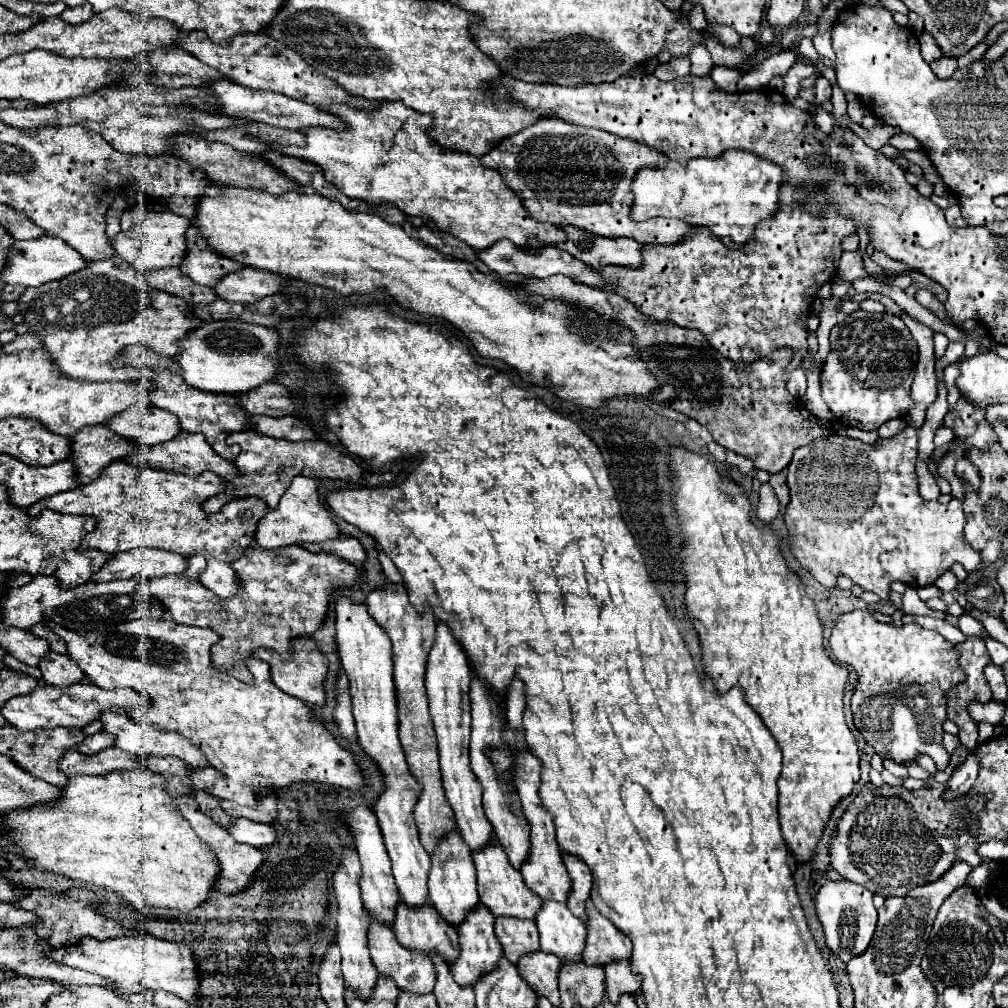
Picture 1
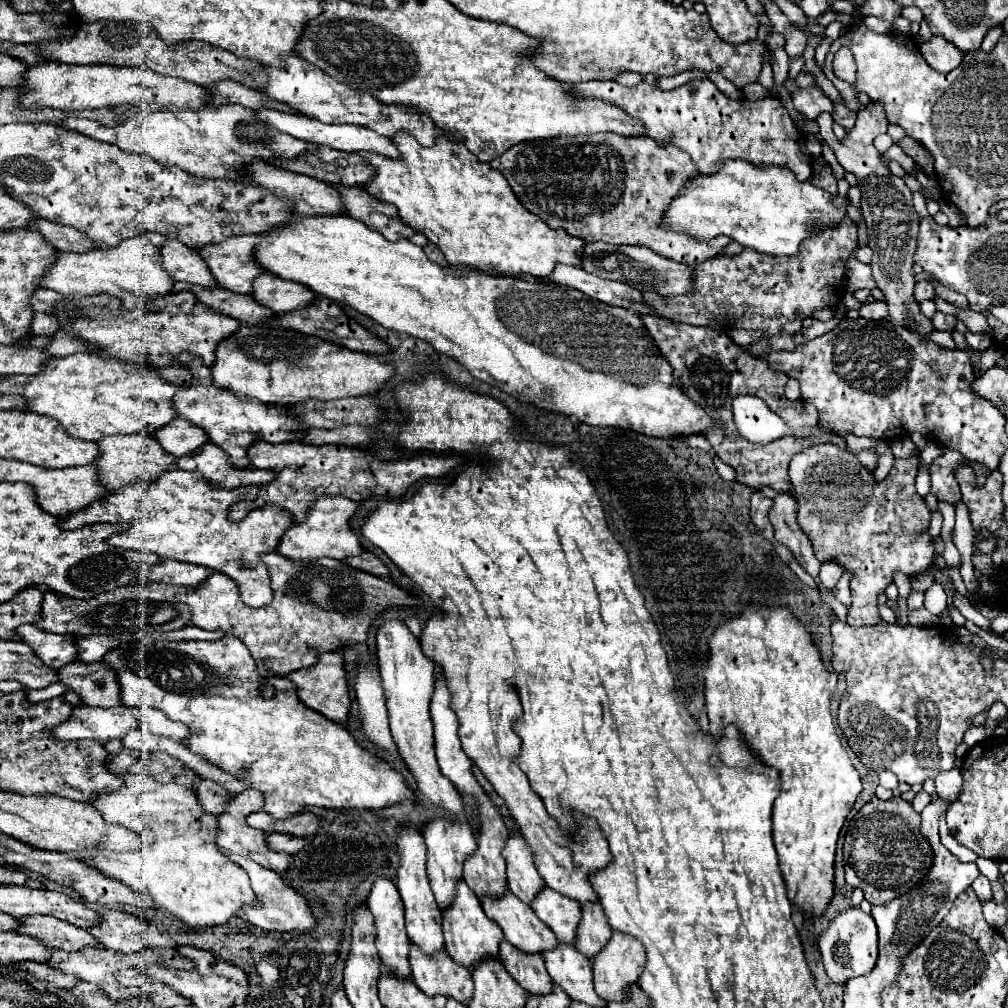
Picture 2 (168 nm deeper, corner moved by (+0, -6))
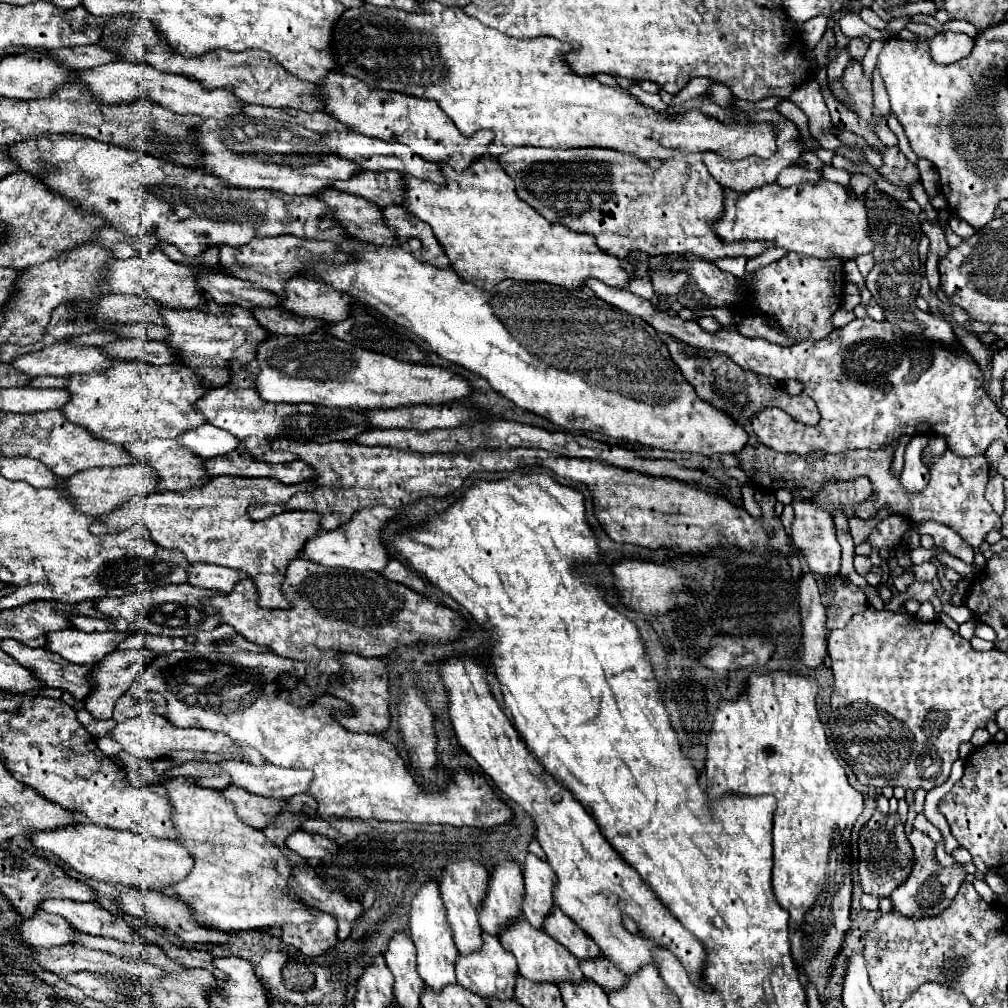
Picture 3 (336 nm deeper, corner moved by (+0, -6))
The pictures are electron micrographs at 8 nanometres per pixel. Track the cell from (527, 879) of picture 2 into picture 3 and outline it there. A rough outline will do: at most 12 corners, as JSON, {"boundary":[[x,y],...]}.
{"boundary":[[528,854],[524,918],[542,930],[554,908],[556,876],[548,862]]}

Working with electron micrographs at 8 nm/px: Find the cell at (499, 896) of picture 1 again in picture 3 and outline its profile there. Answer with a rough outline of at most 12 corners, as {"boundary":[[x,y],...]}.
{"boundary":[[516,918],[500,932],[532,982],[580,984],[576,956]]}

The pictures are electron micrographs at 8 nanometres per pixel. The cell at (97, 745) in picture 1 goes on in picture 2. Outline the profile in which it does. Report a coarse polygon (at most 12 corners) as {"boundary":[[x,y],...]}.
{"boundary":[[122,748],[110,756],[106,768],[124,774],[132,762],[132,750]]}

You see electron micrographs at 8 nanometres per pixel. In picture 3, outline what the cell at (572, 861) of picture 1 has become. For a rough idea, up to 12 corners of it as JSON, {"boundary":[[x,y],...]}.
{"boundary":[[606,958],[582,960],[580,970],[606,994],[626,986],[626,976]]}

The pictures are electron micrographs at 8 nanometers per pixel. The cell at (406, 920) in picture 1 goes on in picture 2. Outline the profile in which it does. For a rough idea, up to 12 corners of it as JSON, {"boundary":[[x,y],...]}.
{"boundary":[[410,942],[414,984],[426,996],[472,996],[470,970],[446,950]]}

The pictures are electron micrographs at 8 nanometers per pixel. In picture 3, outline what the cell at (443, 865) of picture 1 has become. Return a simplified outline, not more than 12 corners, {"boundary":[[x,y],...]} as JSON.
{"boundary":[[496,936],[456,962],[458,984],[480,998],[512,1000],[516,960]]}

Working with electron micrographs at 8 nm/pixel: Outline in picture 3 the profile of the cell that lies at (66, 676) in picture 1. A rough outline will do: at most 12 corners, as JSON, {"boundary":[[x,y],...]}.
{"boundary":[[146,646],[116,650],[96,664],[96,692],[84,702],[96,720],[158,654]]}

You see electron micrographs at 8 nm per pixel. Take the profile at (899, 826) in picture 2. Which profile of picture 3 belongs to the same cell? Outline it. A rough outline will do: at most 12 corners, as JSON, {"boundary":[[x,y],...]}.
{"boundary":[[874,812],[860,832],[860,884],[890,896],[912,872],[896,814]]}

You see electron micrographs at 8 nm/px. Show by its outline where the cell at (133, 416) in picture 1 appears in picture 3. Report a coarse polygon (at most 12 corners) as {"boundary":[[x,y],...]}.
{"boundary":[[204,424],[178,442],[202,458],[240,448],[238,438]]}

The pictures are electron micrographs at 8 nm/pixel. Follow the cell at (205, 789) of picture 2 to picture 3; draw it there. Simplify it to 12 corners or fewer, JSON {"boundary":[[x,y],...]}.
{"boundary":[[240,786],[222,790],[240,818],[270,826],[286,800],[264,798]]}

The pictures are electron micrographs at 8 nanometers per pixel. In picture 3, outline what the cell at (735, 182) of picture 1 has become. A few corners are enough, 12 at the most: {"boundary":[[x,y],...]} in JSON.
{"boundary":[[826,180],[726,188],[714,230],[822,260],[874,250],[864,200]]}

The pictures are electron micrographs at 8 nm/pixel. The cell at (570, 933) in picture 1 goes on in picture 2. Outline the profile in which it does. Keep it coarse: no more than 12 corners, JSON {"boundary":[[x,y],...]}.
{"boundary":[[558,942],[542,954],[550,978],[572,998],[606,1006],[592,988],[592,962]]}

